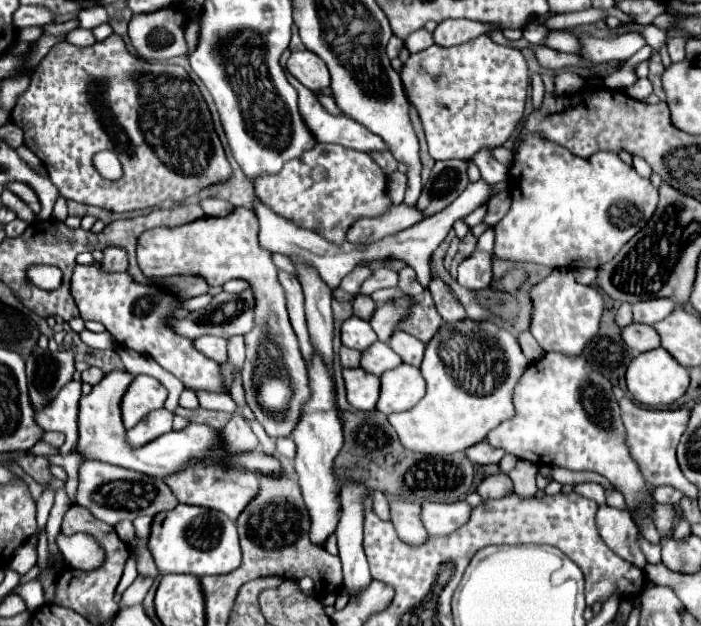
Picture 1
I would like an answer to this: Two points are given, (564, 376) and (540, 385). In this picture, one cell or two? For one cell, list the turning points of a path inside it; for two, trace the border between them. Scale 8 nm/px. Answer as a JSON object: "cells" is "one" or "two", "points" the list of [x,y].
{"cells":"one","points":[[552,381]]}

